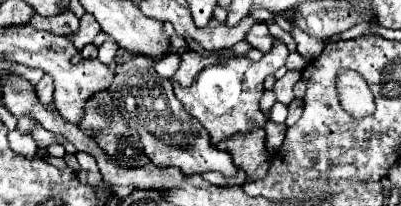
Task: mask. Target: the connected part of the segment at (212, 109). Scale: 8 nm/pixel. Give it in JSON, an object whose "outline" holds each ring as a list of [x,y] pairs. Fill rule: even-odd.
{"outline":[[[274,40],[274,46],[270,52],[262,56],[262,60],[252,62],[250,58],[236,56],[226,62],[208,66],[198,74],[194,84],[190,88],[174,86],[176,98],[182,102],[186,112],[194,116],[210,134],[212,142],[220,142],[226,138],[232,138],[236,134],[246,134],[256,128],[266,126],[266,116],[260,110],[260,98],[264,92],[264,78],[274,74],[280,66],[284,66],[288,52],[286,44],[282,40]]]}

